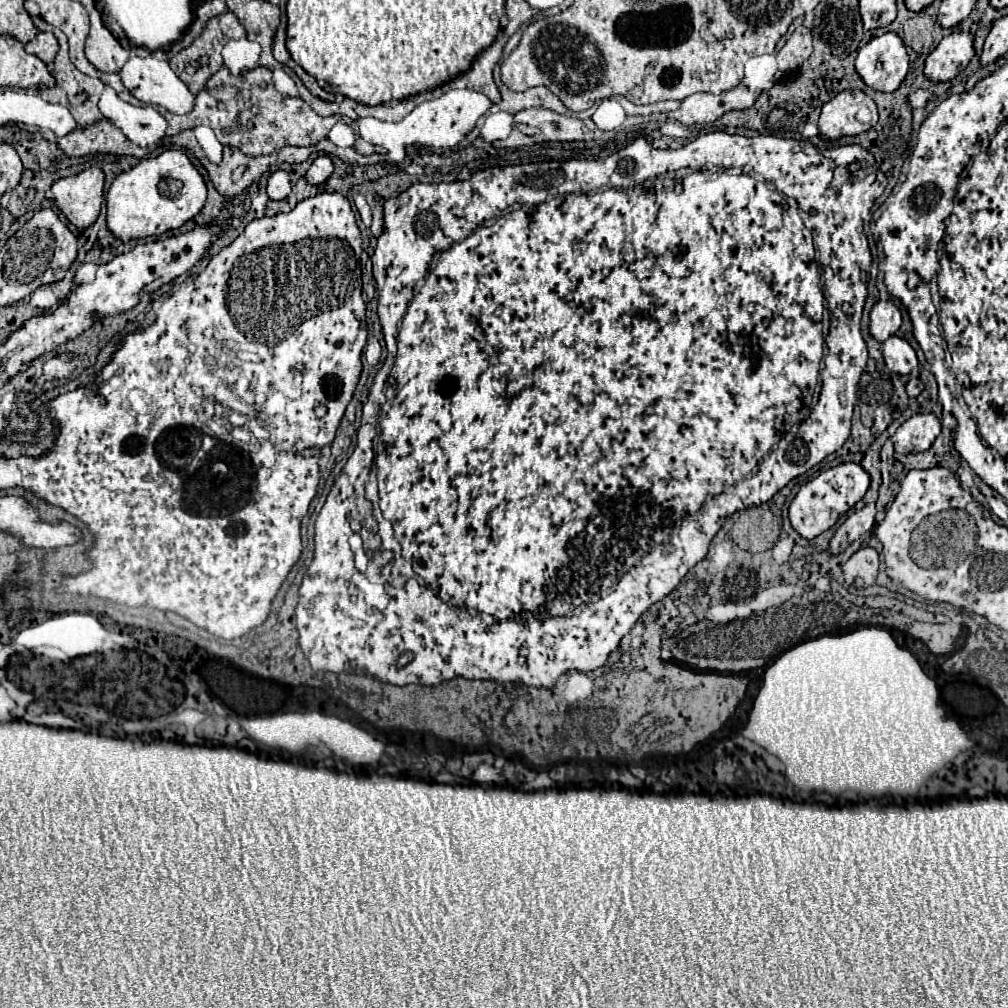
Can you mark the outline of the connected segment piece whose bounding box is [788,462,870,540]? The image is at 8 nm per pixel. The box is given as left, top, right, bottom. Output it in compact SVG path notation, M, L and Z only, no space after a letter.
M854 462L838 464L838 466L830 468L828 472L822 472L818 478L800 486L796 498L792 500L792 504L788 508L792 528L802 538L808 538L808 540L816 538L824 530L832 528L840 520L840 516L844 516L850 508L854 508L854 504L866 494L868 484L870 484L868 474L862 470L862 466L858 466Z

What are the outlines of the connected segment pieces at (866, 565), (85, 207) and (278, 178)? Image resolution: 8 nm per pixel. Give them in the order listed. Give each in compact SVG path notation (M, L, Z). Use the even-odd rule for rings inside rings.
M864 546L858 552L854 552L842 568L848 586L868 588L878 574L878 552L872 546Z
M90 166L80 174L60 178L52 184L54 200L64 216L76 228L88 228L96 222L104 192L104 172L98 166Z
M276 170L270 178L268 178L268 188L266 188L268 196L272 200L282 200L292 192L292 182L290 182L290 174L286 170Z

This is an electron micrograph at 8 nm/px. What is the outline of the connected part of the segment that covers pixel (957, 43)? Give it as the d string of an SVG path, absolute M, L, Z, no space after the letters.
M952 32L940 40L940 44L926 58L924 74L930 80L942 82L952 80L960 70L964 70L974 56L974 34Z

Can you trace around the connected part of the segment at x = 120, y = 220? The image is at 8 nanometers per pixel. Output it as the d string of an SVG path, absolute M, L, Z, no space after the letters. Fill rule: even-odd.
M166 150L154 158L140 160L136 166L132 166L126 172L120 172L108 194L106 194L106 206L108 206L108 228L114 236L128 242L132 238L146 238L156 236L166 230L176 230L190 218L194 218L206 204L206 184L196 170L196 166L188 160L188 156L182 150Z

